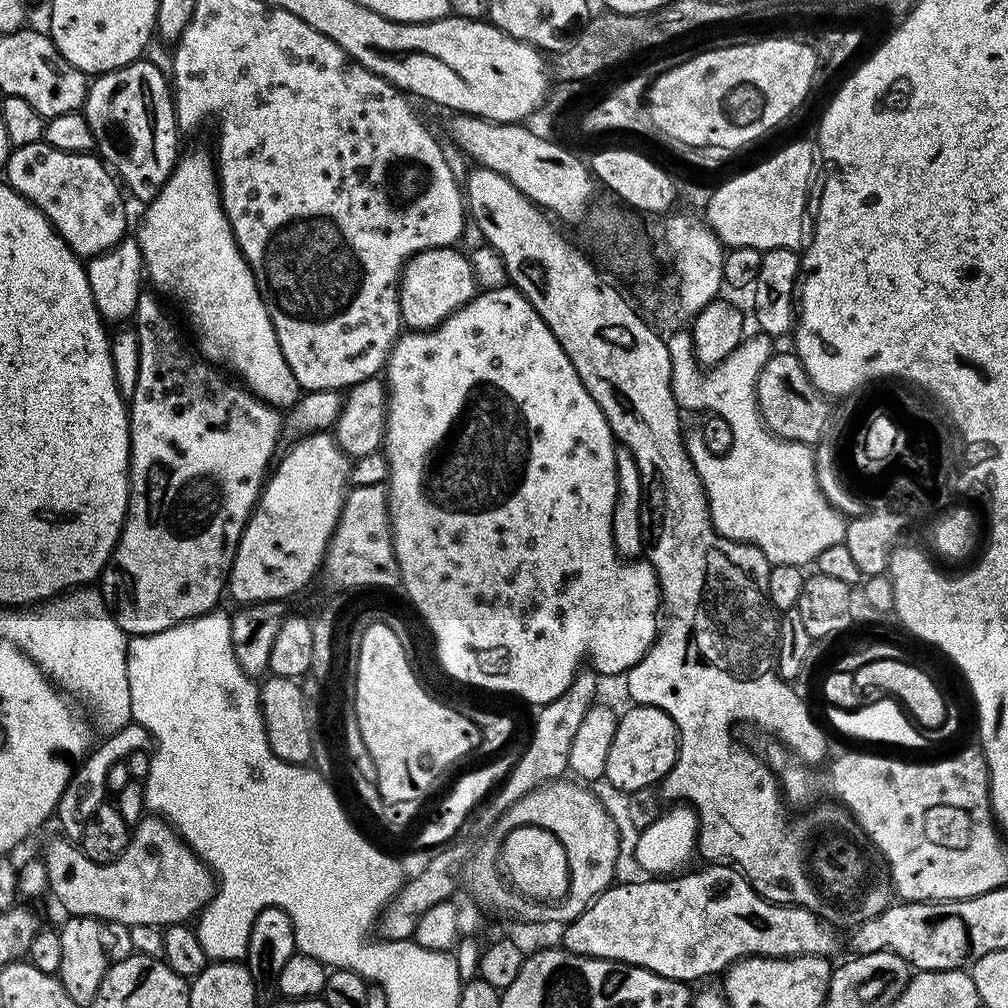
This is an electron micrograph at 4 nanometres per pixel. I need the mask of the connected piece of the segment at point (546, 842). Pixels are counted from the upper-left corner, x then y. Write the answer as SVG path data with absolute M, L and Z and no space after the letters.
M516 827L505 835L502 844L502 862L506 866L511 885L536 902L559 902L567 896L571 884L569 860L566 850L556 835L544 827Z

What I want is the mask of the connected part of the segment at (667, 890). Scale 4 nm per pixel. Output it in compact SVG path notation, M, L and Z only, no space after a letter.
M712 862L701 872L671 878L644 878L637 884L613 883L589 908L567 925L562 946L567 952L599 960L617 960L645 968L662 978L693 982L703 976L723 973L737 960L750 956L823 956L832 958L840 940L827 919L795 904L773 904L754 890L748 877L728 862Z

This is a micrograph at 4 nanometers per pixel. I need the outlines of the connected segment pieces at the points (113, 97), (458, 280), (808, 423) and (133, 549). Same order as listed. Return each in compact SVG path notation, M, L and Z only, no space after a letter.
M148 58L135 60L125 68L115 68L113 72L101 72L88 85L88 97L84 99L82 115L92 132L95 151L105 165L118 177L119 183L128 188L141 202L156 197L162 186L170 178L172 167L180 156L178 138L180 131L176 120L176 105L169 77Z
M455 247L431 248L412 256L404 265L400 274L398 295L400 298L400 318L403 327L408 330L427 330L436 328L464 304L477 295L476 276L472 273L472 264L456 252Z
M792 350L773 351L756 379L756 405L760 407L760 416L765 426L782 440L807 444L816 438L824 422L824 404L819 397L819 390L812 385L802 362Z
M148 294L140 295L134 317L134 329L140 347L140 361L138 362L137 385L134 386L134 394L130 399L130 427L132 429L130 491L123 530L120 532L119 541L115 544L110 557L111 563L116 563L116 576L120 580L116 580L113 584L108 584L105 588L102 588L103 595L113 604L112 613L116 617L119 628L129 636L160 633L162 630L180 623L181 620L189 620L195 616L211 612L219 605L216 603L220 600L220 592L222 596L225 591L226 577L230 571L230 553L240 543L240 533L243 532L248 517L252 515L258 503L262 483L265 481L266 473L277 455L276 442L280 438L280 426L282 430L281 417L280 420L276 417L279 416L277 409L273 408L271 404L264 403L263 400L260 400L254 393L248 391L239 383L236 383L236 385L224 380L225 373L219 367L209 364L207 360L199 355L193 354L191 356L184 349L184 344L180 341L179 330L172 325L171 318L164 313L163 306L159 304L161 301L155 295L152 296L148 296Z

